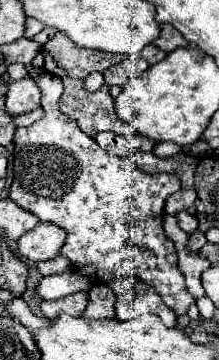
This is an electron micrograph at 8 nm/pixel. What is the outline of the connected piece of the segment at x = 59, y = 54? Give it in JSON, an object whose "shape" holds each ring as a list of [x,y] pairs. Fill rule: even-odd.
{"shape":[[[56,33],[44,47],[44,69],[54,77],[74,77],[86,79],[88,73],[100,71],[104,73],[108,67],[124,61],[124,55],[116,53],[100,53],[74,45],[66,37],[66,33]]]}

